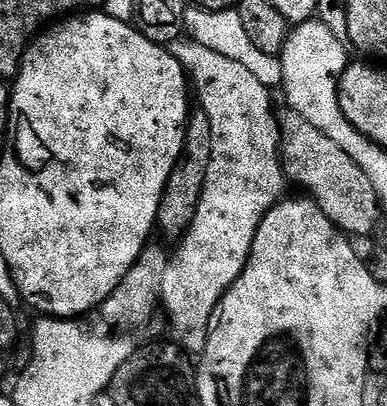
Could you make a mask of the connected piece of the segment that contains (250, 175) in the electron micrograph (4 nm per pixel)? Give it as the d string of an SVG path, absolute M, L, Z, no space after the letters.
M180 38L172 40L169 50L173 54L173 58L177 58L177 62L181 62L190 87L193 89L193 96L199 99L198 107L205 114L205 118L209 118L209 126L211 127L211 153L209 154L209 170L205 174L205 186L201 194L201 202L197 206L197 214L193 218L193 222L189 226L189 230L183 235L182 240L178 241L176 252L170 253L167 261L167 269L165 270L165 282L161 282L161 301L162 311L171 315L171 332L174 343L183 349L184 353L201 354L207 345L207 336L211 333L213 327L213 317L216 315L219 304L223 300L223 296L233 286L233 282L237 282L237 278L245 270L247 260L251 256L251 247L253 246L253 238L257 234L257 226L262 222L264 214L270 210L273 205L284 199L283 184L285 185L285 177L283 174L283 163L279 158L279 121L277 119L277 108L271 105L272 89L266 88L261 82L257 82L257 78L253 74L249 74L249 70L245 70L245 66L237 66L229 58L221 58L221 54L213 54L213 50L208 50L206 46L201 46L201 42L190 38Z

